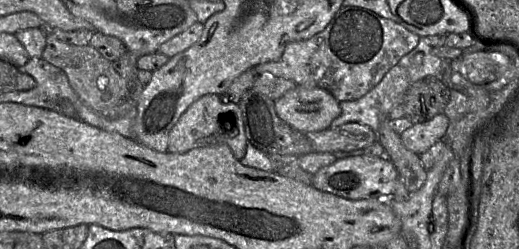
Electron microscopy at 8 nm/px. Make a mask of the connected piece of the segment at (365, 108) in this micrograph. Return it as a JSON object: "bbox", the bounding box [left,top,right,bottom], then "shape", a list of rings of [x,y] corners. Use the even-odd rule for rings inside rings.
{"bbox":[330,64,409,132],"shape":[[[399,64],[395,65],[374,88],[361,98],[339,102],[341,114],[332,121],[330,128],[357,122],[377,132],[382,121],[389,119],[392,108],[402,103],[409,85],[407,70]]]}

